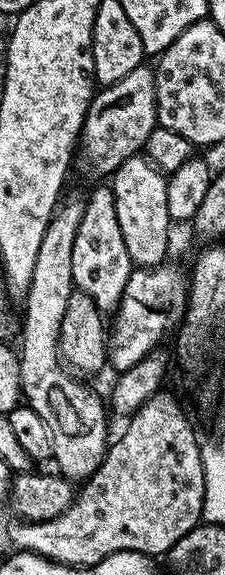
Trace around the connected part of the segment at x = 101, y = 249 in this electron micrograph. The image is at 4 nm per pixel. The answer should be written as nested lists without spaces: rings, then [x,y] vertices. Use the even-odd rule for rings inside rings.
[[[112,187],[97,188],[85,200],[83,222],[79,222],[79,234],[75,234],[75,251],[71,253],[74,289],[93,299],[102,314],[112,314],[117,310],[117,304],[123,294],[123,286],[127,286],[127,278],[133,273],[134,267],[133,260],[127,254],[127,242],[123,242],[123,230],[119,230],[119,217],[115,215]]]

